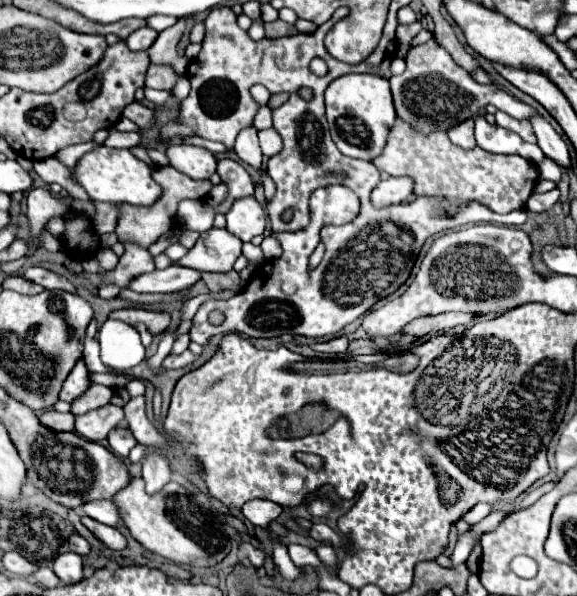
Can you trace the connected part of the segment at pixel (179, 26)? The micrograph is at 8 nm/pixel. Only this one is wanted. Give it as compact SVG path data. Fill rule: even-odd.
M179 18L175 26L159 32L153 46L147 50L153 64L171 64L179 74L185 74L189 60L177 54L177 42L185 34L187 18Z

